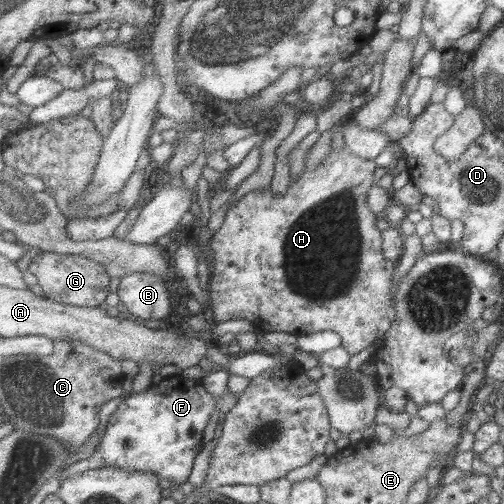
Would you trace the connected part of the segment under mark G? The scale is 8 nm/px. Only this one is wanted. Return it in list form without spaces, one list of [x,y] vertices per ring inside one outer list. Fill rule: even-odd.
[[[40,252],[31,260],[29,269],[38,278],[38,284],[47,299],[73,306],[99,308],[109,296],[111,274],[103,264],[82,254]]]

